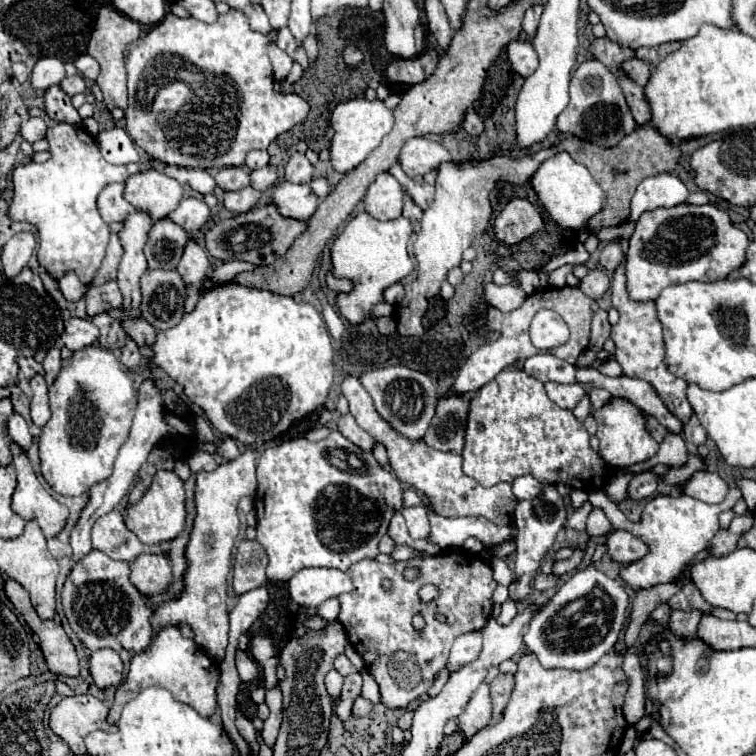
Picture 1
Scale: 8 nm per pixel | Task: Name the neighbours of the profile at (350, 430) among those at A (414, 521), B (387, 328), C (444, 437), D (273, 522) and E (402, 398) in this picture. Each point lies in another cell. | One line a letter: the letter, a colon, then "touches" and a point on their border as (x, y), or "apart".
A: apart
B: apart
C: apart
D: touches (351, 441)
E: apart

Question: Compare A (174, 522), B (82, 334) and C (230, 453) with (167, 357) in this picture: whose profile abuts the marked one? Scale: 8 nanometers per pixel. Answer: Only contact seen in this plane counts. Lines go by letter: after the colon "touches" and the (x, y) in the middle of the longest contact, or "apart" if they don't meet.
A: apart
B: apart
C: touches (233, 439)

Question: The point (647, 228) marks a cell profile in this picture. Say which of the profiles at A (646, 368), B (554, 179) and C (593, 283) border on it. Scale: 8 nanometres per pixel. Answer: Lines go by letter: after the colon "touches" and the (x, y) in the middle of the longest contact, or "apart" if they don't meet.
A: touches (627, 290)
B: apart
C: apart

